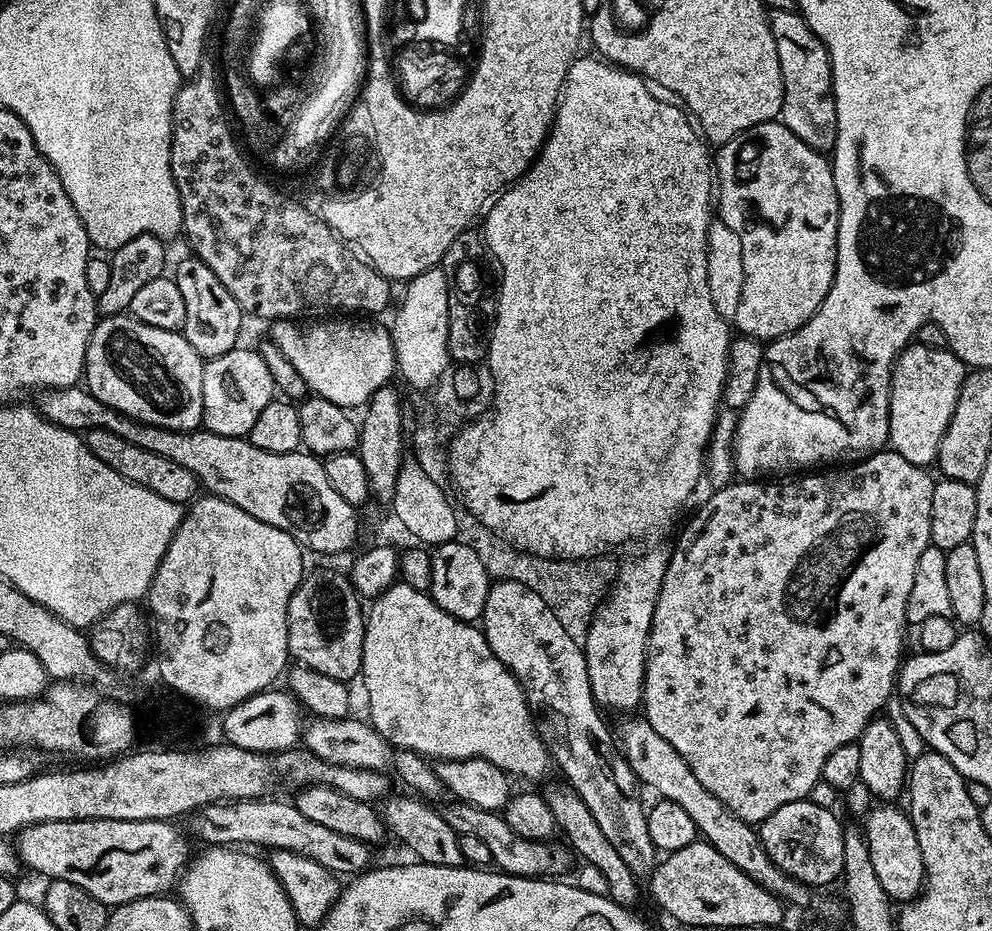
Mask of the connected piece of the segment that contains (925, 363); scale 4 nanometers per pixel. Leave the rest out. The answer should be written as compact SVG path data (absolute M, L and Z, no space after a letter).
M912 342L901 351L892 366L888 389L888 444L891 451L902 454L906 462L921 466L935 465L938 446L966 375L965 364L948 348L931 348Z

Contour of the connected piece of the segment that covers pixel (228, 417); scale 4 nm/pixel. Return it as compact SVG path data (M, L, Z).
M234 347L226 354L213 356L205 363L202 374L203 427L214 434L247 437L258 414L277 395L278 389L262 362L259 351Z

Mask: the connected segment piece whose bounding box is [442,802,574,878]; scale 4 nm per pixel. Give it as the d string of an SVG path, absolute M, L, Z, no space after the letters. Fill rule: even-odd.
M452 802L448 809L443 809L442 815L446 822L460 836L474 834L485 846L490 849L492 855L492 864L499 871L508 873L509 876L531 876L533 878L564 878L571 866L574 856L563 843L552 844L548 840L527 840L514 830L504 820L500 812L491 812L482 810L478 806L463 804L461 802Z

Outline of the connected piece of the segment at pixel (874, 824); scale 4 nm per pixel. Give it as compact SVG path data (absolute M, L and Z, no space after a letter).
M880 802L867 813L865 824L870 862L874 866L874 874L878 874L878 882L882 882L882 890L893 901L907 902L916 899L924 887L924 863L922 850L918 846L916 827L912 825L912 818L903 807L892 802Z

